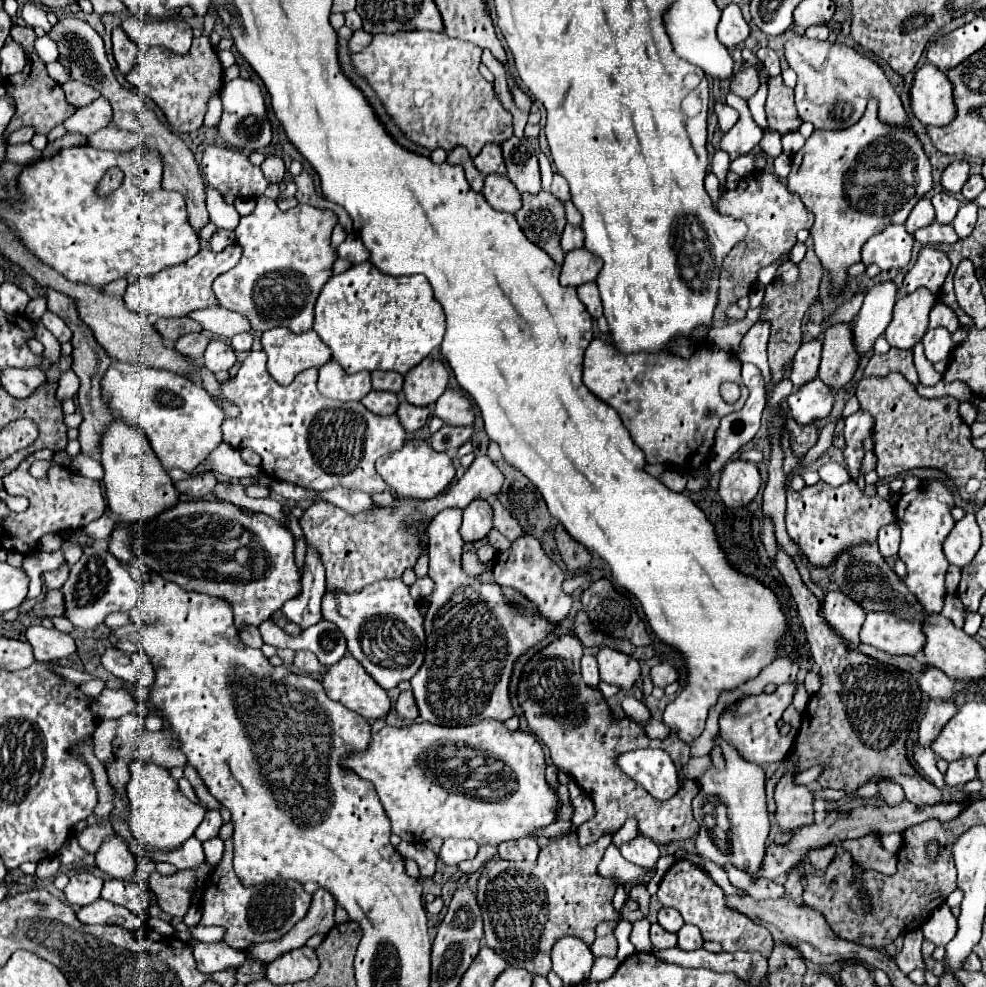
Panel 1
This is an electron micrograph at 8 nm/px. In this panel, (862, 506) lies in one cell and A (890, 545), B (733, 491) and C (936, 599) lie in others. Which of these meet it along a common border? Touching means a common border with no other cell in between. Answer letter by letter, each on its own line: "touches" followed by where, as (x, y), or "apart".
A: touches (881, 528)
B: apart
C: touches (894, 511)

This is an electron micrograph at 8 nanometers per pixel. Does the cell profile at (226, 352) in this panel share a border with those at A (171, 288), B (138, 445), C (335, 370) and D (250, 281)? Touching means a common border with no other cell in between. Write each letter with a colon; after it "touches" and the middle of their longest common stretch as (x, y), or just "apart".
A: apart
B: apart
C: apart
D: apart

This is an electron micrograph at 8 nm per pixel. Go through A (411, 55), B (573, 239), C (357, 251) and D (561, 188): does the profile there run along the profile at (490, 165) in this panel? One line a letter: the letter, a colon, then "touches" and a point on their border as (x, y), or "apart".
A: touches (484, 145)
B: apart
C: apart
D: apart

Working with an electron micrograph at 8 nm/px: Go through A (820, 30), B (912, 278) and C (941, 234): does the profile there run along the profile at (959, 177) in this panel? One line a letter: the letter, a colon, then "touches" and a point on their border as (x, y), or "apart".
A: apart
B: apart
C: apart

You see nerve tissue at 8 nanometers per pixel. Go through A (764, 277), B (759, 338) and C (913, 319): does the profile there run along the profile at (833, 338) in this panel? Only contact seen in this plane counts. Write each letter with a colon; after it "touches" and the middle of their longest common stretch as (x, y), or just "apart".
A: apart
B: apart
C: apart

